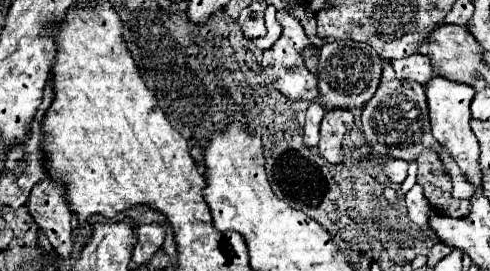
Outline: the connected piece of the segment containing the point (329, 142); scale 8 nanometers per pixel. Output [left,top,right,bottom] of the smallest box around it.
[320,109,354,163]

